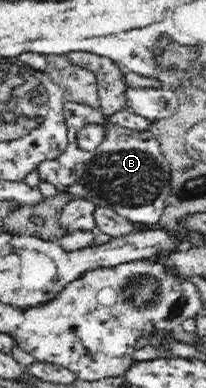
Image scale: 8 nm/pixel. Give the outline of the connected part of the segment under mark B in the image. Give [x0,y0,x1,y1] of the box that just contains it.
[34,102,170,224]

